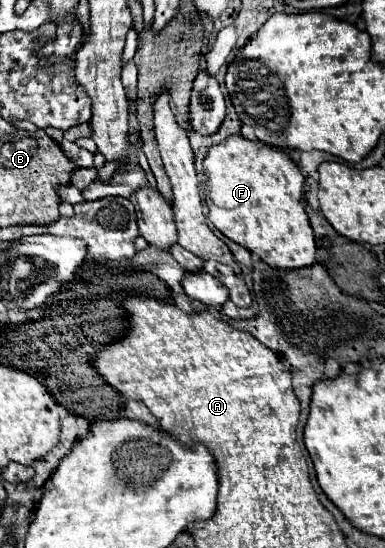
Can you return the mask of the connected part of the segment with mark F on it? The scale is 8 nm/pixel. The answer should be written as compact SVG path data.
M233 136L213 148L209 148L203 162L203 172L207 180L207 208L213 226L225 234L229 240L257 254L265 264L277 270L299 270L315 264L317 246L309 218L305 214L305 176L297 164L289 158L285 150L265 146L263 142L251 142L243 136Z

